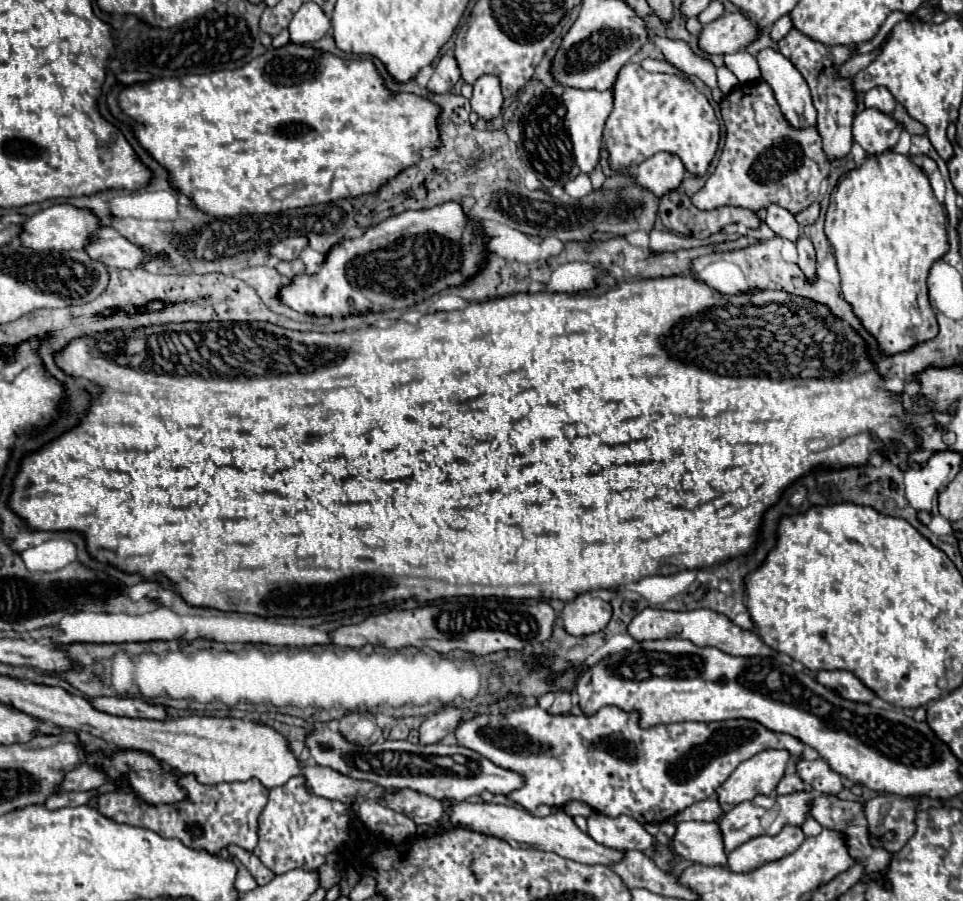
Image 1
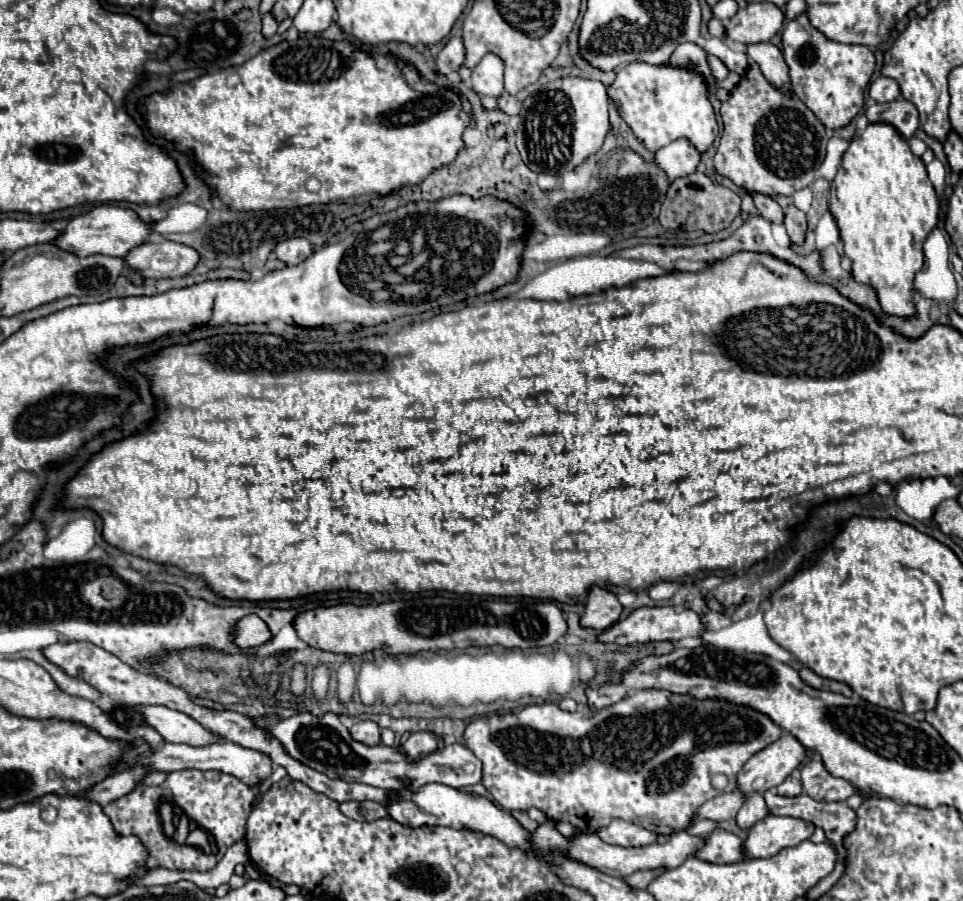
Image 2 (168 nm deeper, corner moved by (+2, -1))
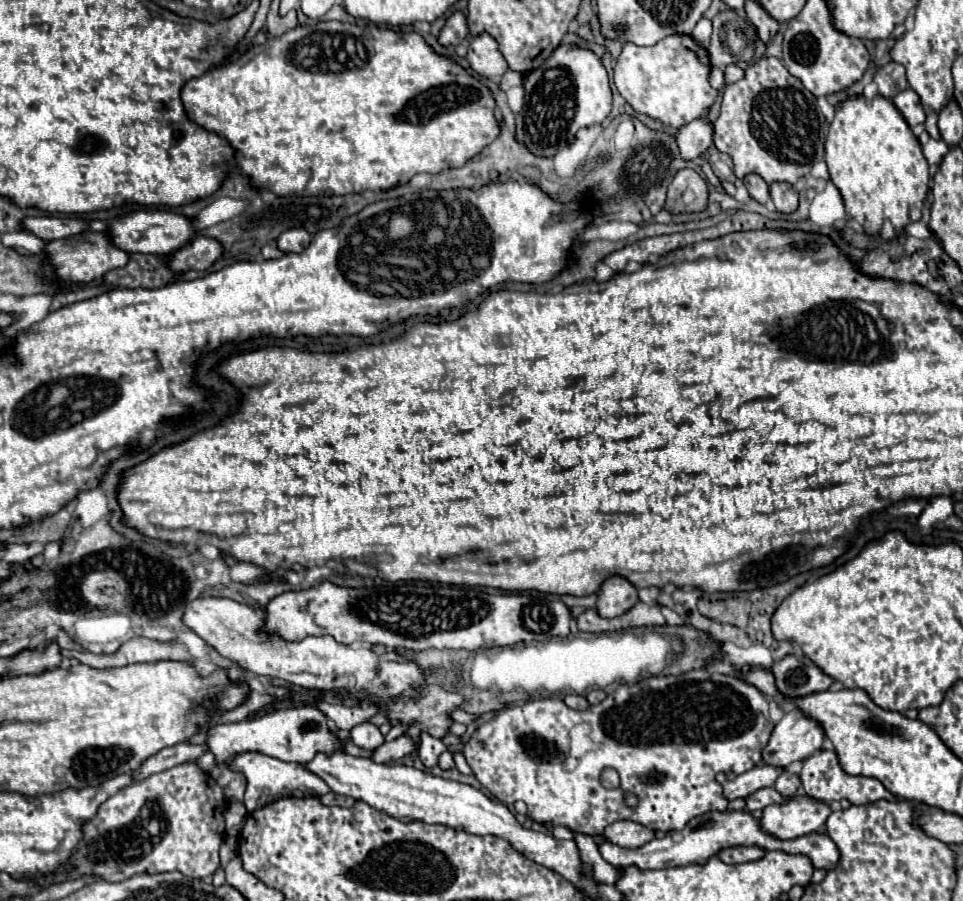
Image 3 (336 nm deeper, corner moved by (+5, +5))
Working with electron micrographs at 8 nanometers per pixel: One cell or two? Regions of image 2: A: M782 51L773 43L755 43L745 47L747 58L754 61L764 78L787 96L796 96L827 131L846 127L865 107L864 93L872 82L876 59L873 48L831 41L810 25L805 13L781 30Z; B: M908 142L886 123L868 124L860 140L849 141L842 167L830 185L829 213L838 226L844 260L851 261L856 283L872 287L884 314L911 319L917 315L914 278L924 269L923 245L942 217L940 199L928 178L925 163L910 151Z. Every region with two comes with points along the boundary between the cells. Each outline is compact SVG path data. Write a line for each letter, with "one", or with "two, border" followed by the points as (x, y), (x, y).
A: two, border (781, 51), (783, 60), (788, 68), (788, 81), (793, 95)
B: one

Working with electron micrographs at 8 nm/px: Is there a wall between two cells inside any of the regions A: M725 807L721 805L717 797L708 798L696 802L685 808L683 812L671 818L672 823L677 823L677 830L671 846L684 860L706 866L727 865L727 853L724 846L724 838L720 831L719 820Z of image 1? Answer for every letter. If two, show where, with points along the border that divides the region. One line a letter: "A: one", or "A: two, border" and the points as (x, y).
A: two, border (718, 821), (681, 820), (677, 823)

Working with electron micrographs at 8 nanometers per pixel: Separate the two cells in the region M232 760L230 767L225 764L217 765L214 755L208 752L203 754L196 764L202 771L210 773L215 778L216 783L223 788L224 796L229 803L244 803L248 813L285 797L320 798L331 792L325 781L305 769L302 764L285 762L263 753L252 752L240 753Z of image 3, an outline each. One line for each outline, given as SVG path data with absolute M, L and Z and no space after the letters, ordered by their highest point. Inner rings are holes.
M210 752L203 754L196 764L202 771L210 773L215 778L216 783L223 788L224 796L229 803L243 802L246 794L246 778L243 773L233 771L225 764L217 765L214 755Z
M240 753L232 759L230 769L243 773L246 778L246 794L244 800L248 813L253 813L256 809L261 809L269 803L285 797L322 797L331 792L327 783L305 769L302 764L285 762L275 757L263 755L263 753Z

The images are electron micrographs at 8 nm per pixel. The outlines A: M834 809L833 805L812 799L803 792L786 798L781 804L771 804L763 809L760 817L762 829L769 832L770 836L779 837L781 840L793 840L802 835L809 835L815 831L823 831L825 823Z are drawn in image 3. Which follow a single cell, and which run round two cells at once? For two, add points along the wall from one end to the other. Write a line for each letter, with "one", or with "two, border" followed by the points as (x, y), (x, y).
A: one

